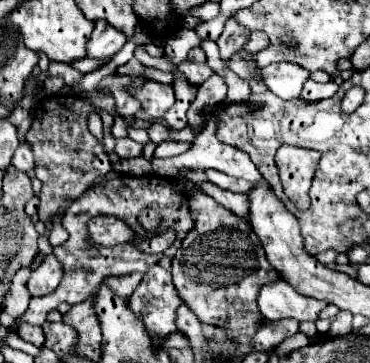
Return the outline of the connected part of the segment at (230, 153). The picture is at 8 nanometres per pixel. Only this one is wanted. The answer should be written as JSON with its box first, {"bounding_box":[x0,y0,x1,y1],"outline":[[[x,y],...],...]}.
{"bounding_box":[151,112,261,182],"outline":[[[213,112],[209,114],[209,122],[205,126],[205,130],[201,134],[197,134],[197,138],[193,140],[191,148],[179,156],[173,156],[173,158],[153,158],[151,160],[151,166],[153,166],[153,172],[157,176],[165,176],[165,178],[175,178],[179,174],[179,170],[187,168],[187,170],[205,170],[205,168],[215,168],[215,170],[221,170],[229,176],[235,176],[235,178],[243,178],[243,180],[249,180],[249,182],[257,182],[261,180],[261,174],[257,172],[255,164],[251,162],[251,158],[237,150],[237,148],[231,148],[227,144],[223,144],[217,136],[215,136],[215,128],[217,126],[217,118],[213,116]]]}

